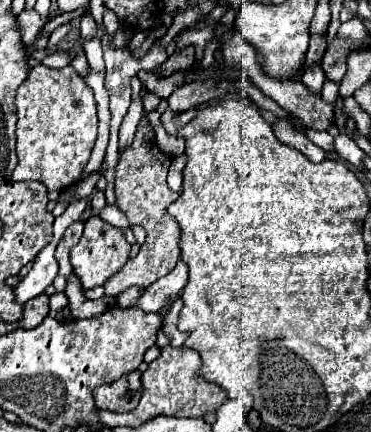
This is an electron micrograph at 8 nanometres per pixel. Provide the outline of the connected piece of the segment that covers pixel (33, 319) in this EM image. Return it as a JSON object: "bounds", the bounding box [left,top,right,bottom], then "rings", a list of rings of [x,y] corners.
{"bounds":[19,293,49,329],"rings":[[[41,293],[41,295],[37,295],[37,297],[33,297],[33,299],[29,299],[25,303],[25,307],[23,307],[23,321],[19,325],[23,329],[33,329],[33,327],[37,327],[45,319],[47,313],[49,313],[49,295]]]}

